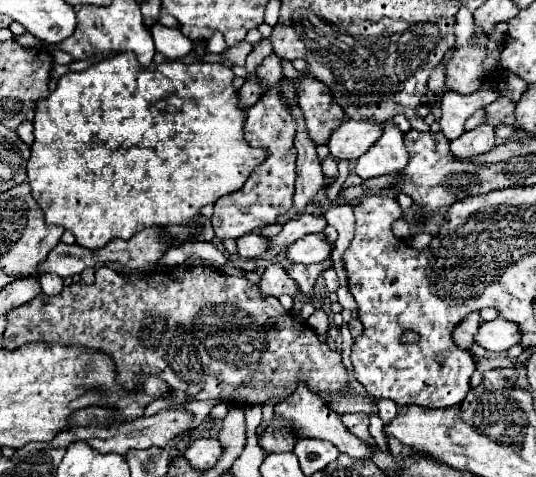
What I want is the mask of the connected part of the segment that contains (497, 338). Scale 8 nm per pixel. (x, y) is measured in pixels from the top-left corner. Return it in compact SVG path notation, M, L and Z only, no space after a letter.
M496 318L492 322L480 324L474 342L490 352L504 352L512 348L514 344L520 344L520 330L514 322L508 322L504 318Z

